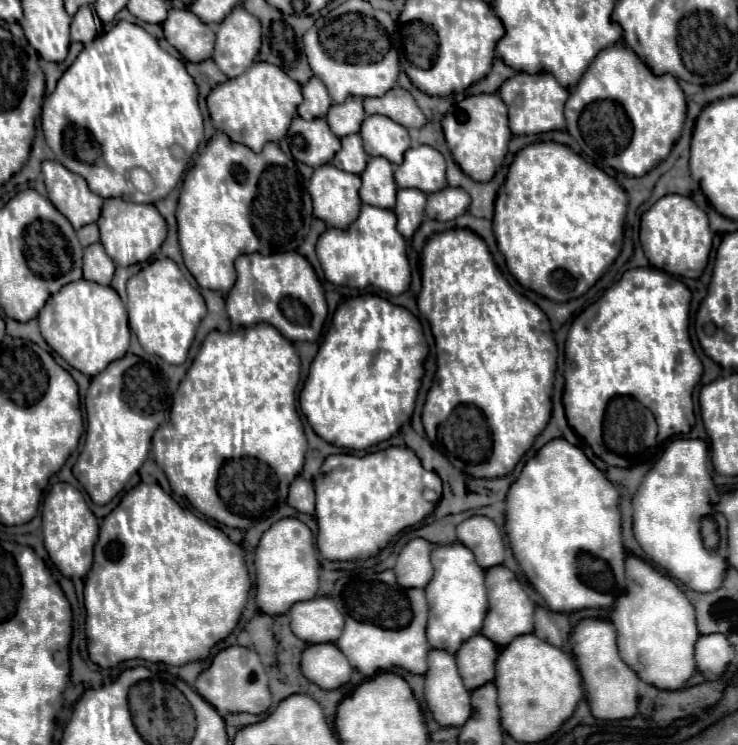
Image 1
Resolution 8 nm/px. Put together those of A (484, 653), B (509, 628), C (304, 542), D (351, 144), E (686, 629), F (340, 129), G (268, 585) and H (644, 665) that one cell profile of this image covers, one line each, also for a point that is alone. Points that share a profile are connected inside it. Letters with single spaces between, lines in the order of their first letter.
A
B
C G
D
E H
F

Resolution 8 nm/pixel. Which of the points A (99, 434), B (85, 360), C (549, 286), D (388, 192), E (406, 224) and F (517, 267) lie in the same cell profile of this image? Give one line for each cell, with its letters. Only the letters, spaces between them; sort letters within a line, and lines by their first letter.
A
B
C F
D
E

